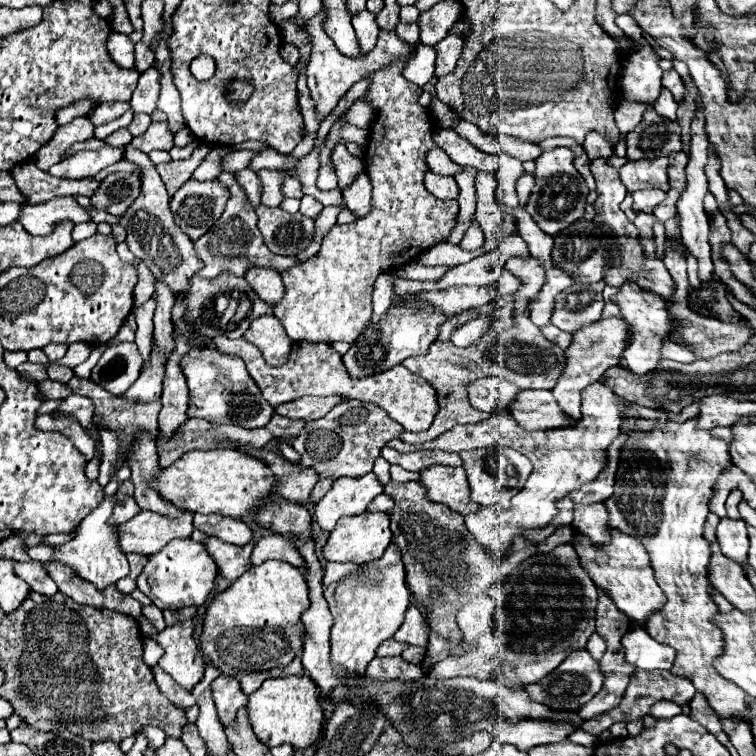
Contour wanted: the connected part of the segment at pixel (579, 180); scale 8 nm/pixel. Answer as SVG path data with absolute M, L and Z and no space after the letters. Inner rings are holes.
M556 148L550 152L544 152L536 160L536 186L532 190L532 196L526 204L526 210L530 216L536 220L540 230L544 230L550 236L558 236L560 230L568 228L572 222L580 220L586 212L586 206L580 206L586 202L588 196L588 186L580 172L574 166L574 154L568 148Z

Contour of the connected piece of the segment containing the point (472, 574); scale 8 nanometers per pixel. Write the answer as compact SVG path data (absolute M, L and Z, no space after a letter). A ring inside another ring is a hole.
M388 482L384 492L394 498L394 510L390 512L394 544L402 550L408 570L408 586L414 598L418 598L420 606L424 608L428 604L430 590L438 588L442 592L442 600L432 604L430 626L442 636L460 640L462 632L456 624L456 610L476 594L484 592L488 586L506 578L514 566L518 566L530 554L536 554L538 546L524 538L516 538L510 558L506 562L494 560L474 542L474 536L464 526L464 516L452 512L444 504L430 502L420 482Z

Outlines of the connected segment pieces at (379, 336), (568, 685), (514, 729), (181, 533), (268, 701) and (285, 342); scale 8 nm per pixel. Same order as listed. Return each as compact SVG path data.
M390 306L388 314L378 320L378 328L366 328L360 338L350 346L350 350L342 356L342 362L352 378L366 378L378 372L386 372L402 364L410 356L426 354L430 344L438 334L438 326L446 322L450 316L436 314L424 306Z
M576 650L572 652L572 656L568 656L568 660L564 660L564 664L560 664L560 668L556 668L556 672L548 674L544 680L530 684L526 688L526 692L532 696L532 700L542 702L550 708L566 708L566 710L578 710L580 706L584 706L586 702L590 702L602 688L604 682L604 674L600 672L600 664L588 654L588 650Z
M498 720L494 726L494 738L508 742L522 752L528 752L532 746L562 742L572 732L568 724L552 724L548 720L522 720L516 726Z
M142 510L136 518L118 526L120 548L122 552L152 556L174 538L190 538L192 530L192 512L188 510L180 518L166 518L158 512Z
M310 676L268 678L262 688L248 696L248 714L254 734L266 746L290 744L296 750L306 750L320 740L324 728L324 712L320 712L320 690Z
M272 312L252 320L250 328L244 332L244 338L264 354L268 366L282 366L288 360L292 340L288 340L284 326Z

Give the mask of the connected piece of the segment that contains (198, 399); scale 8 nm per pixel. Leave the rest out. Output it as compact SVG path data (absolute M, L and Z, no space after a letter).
M194 346L184 356L184 376L190 388L190 418L206 418L212 424L238 424L244 428L266 426L274 414L274 408L262 398L260 388L248 376L244 360L238 356L226 356L214 346Z

